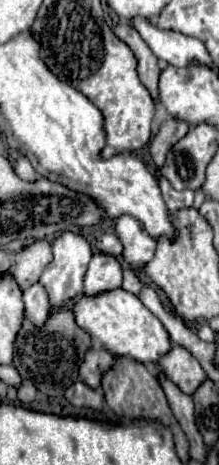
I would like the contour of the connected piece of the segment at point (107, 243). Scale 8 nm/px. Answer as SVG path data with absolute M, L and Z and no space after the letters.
M103 233L101 237L97 237L97 249L115 257L123 255L123 243L115 233Z

